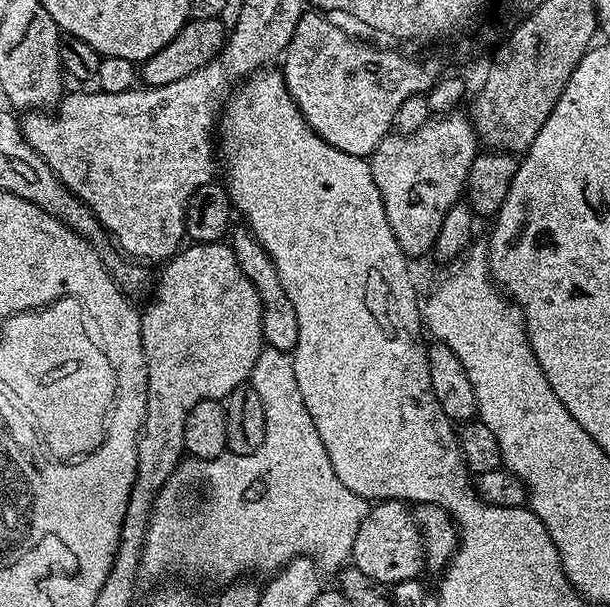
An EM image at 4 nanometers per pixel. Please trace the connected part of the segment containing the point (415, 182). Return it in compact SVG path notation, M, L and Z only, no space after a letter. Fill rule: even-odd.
M462 113L431 117L412 133L391 133L376 145L368 159L372 181L380 189L388 225L392 225L392 233L396 233L396 241L406 256L433 252L444 213L463 198L468 169L472 169L472 161L479 153L474 127Z

